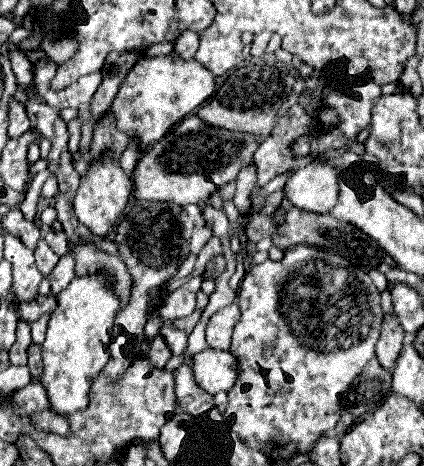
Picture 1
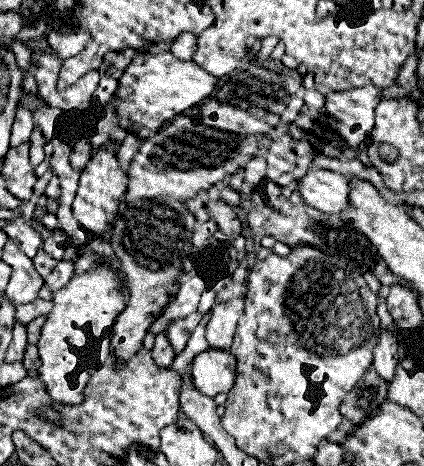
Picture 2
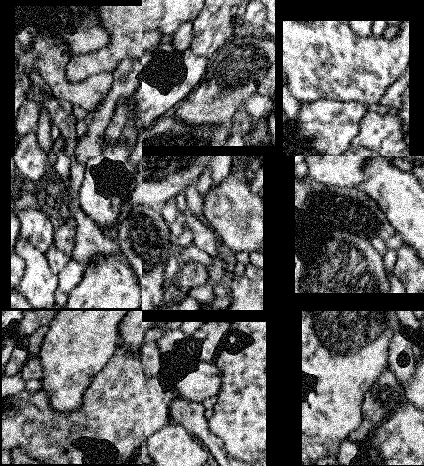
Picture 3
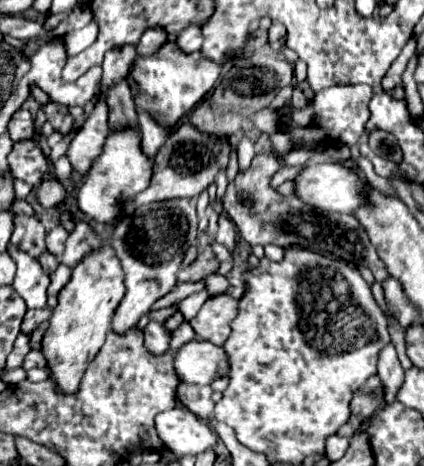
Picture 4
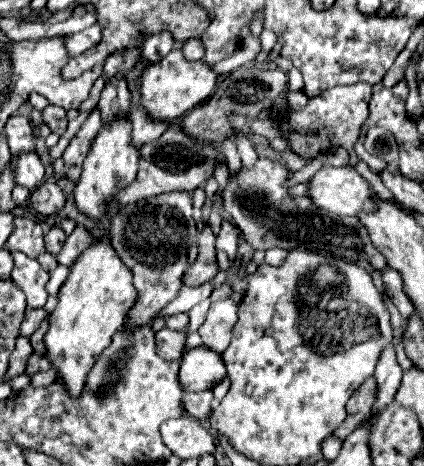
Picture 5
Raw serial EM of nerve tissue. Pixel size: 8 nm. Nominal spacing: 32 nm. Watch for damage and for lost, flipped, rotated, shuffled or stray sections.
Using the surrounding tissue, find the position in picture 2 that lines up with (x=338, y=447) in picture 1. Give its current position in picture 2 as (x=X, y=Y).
(x=336, y=452)

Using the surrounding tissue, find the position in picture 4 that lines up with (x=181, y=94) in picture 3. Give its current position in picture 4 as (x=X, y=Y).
(x=196, y=97)

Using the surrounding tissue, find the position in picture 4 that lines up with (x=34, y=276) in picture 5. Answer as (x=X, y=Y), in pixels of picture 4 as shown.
(x=36, y=279)

